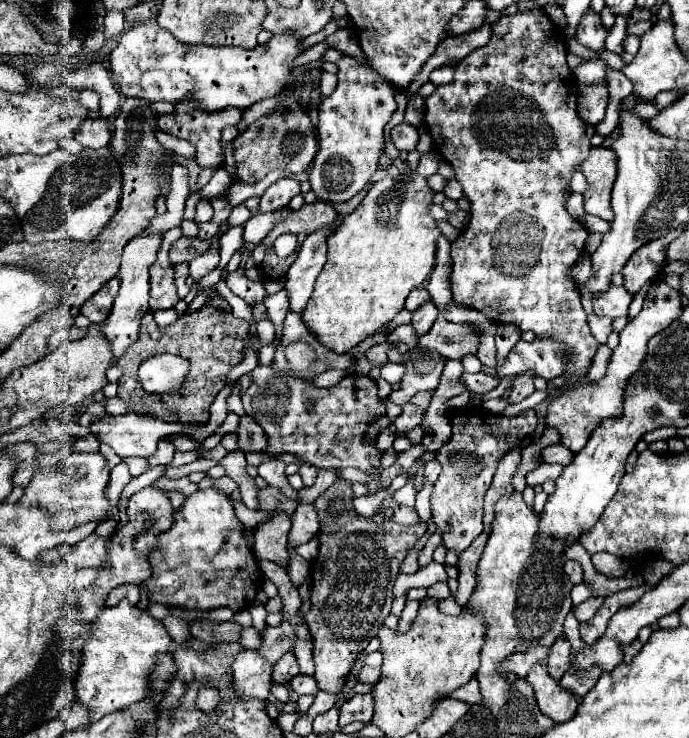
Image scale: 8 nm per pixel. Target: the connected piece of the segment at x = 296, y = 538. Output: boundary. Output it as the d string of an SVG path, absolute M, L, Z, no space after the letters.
M299 504L291 520L293 520L293 528L289 534L289 546L299 546L309 542L319 530L319 520L313 504Z

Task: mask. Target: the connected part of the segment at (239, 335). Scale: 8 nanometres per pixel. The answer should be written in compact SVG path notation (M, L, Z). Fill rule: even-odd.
M217 294L193 312L191 316L181 316L177 322L173 322L167 328L157 328L151 314L145 314L141 320L141 332L139 340L133 342L129 352L121 356L117 366L123 370L123 376L119 378L119 398L139 408L143 414L151 414L155 418L163 418L167 422L207 422L209 420L209 406L213 404L217 392L227 384L227 372L237 366L243 360L243 346L249 332L249 324L245 320L235 320L231 312L227 312L227 302ZM155 354L179 354L187 360L191 360L191 370L187 374L187 384L181 388L179 394L163 394L153 396L145 394L137 380L137 368L143 360Z

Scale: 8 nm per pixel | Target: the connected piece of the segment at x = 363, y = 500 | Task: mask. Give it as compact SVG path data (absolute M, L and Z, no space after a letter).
M384 488L377 493L353 498L353 508L361 515L366 517L374 516L384 499L388 495L388 489Z

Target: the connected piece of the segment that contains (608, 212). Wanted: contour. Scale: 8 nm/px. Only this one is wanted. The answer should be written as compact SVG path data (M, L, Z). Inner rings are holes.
M603 146L591 148L589 158L581 164L581 172L585 174L585 178L589 182L587 192L583 194L585 212L611 222L613 210L611 210L609 192L611 192L613 180L617 176L615 154L609 148L603 148Z

